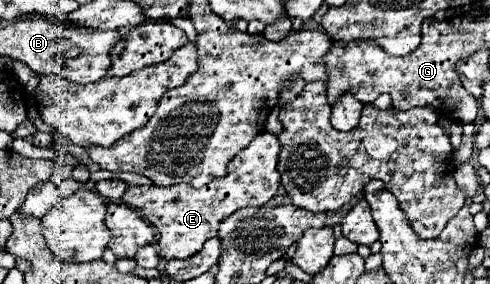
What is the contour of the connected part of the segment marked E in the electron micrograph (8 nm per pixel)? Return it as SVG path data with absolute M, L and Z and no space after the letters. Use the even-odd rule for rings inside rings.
M260 132L248 144L248 148L244 148L240 156L236 156L236 160L228 162L226 176L212 180L204 188L192 188L190 184L176 184L168 188L128 186L122 202L140 212L142 218L158 228L158 234L162 234L162 242L158 242L158 246L164 260L188 258L196 254L208 238L218 234L218 224L224 218L244 206L264 206L276 194L280 184L280 172L276 170L280 148L282 146L278 142L278 136Z

